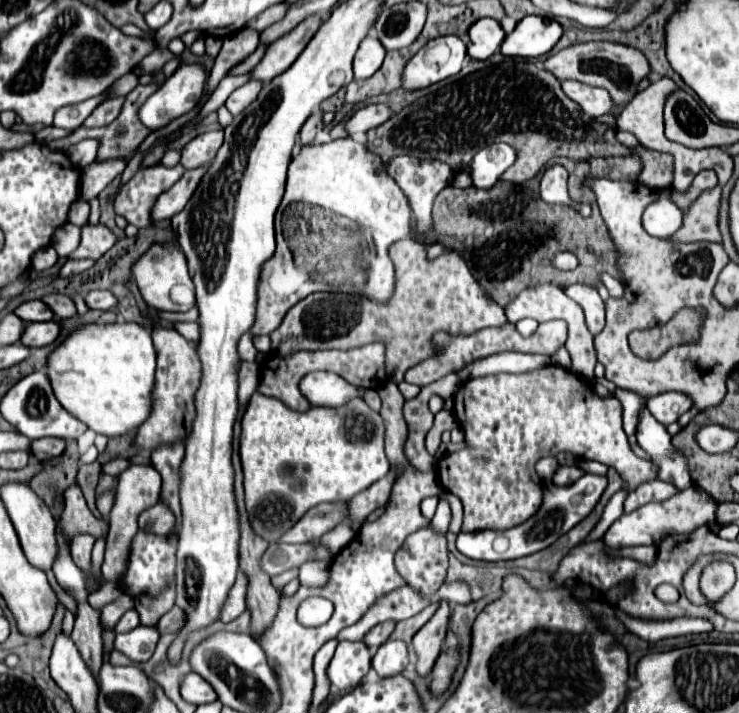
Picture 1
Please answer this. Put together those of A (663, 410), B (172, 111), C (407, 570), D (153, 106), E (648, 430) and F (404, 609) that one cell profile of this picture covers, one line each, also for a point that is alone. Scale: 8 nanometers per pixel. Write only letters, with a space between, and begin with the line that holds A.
A
B D
C
E
F

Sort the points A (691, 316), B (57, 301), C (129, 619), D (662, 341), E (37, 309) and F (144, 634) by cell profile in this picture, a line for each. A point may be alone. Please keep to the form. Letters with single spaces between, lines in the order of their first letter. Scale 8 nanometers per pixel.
A D
B
C
E
F

